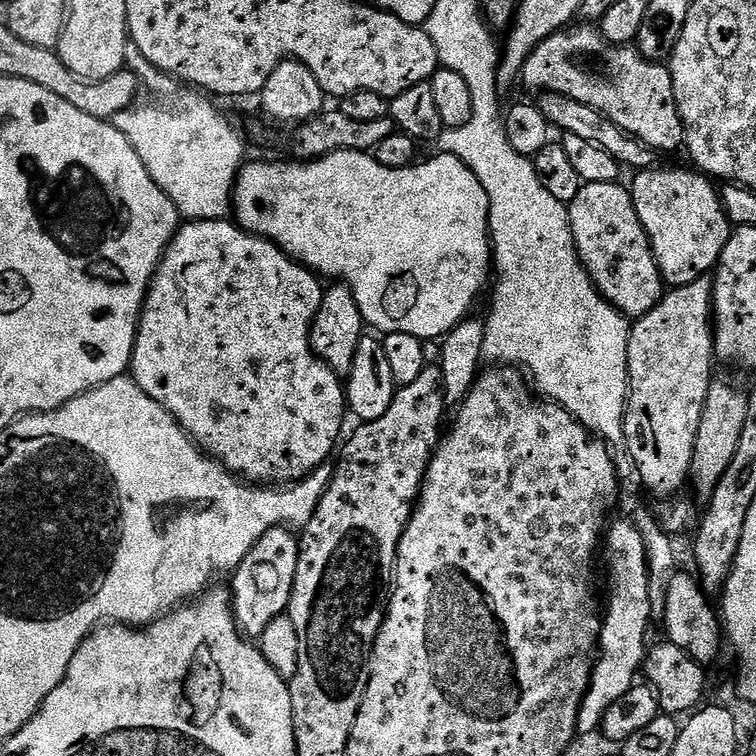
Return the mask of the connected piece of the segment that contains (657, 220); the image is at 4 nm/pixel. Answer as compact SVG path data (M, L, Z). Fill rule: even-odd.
M660 167L637 171L630 191L665 285L681 288L715 269L734 225L724 210L721 193L715 188L717 185L705 173L691 167Z

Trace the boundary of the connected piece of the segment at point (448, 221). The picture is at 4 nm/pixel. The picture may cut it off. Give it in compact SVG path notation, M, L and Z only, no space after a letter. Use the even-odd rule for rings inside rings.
M342 150L329 156L309 159L307 162L291 164L288 160L276 160L267 164L264 160L245 163L236 176L236 190L234 193L234 220L240 227L252 232L255 236L266 238L274 242L287 256L311 268L321 277L331 278L333 281L349 284L352 287L354 298L358 298L358 310L362 310L365 325L377 328L380 334L401 332L414 334L419 340L437 340L454 331L456 327L469 319L472 307L480 296L484 287L490 284L490 277L494 272L494 249L488 231L488 195L478 182L474 170L470 170L456 156L436 154L433 160L417 162L411 168L391 168L382 166L375 155L354 150Z

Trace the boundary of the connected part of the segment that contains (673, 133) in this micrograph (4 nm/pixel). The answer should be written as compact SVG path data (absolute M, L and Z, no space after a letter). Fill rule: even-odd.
M572 26L563 32L555 32L553 36L546 38L537 46L524 67L522 84L533 88L537 94L551 90L574 98L586 106L594 106L594 110L610 118L610 122L618 125L622 131L629 132L657 153L672 152L675 148L683 149L684 123L678 110L671 67L659 60L647 60L640 53L639 47L612 44L599 27L576 27Z

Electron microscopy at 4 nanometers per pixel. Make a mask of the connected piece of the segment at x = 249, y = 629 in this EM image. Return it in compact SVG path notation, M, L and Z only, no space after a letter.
M287 527L271 528L258 538L252 549L235 565L230 591L236 623L248 638L259 638L270 622L288 611L288 603L294 590L294 574L298 570L300 541L295 531Z

